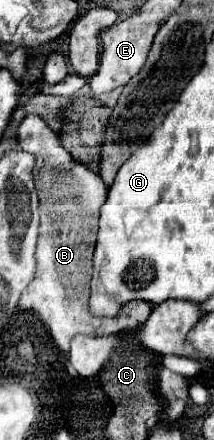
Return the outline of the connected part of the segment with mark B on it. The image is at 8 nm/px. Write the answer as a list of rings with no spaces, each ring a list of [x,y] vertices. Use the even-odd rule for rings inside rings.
[[[26,116],[18,128],[18,142],[20,148],[36,156],[36,166],[34,166],[34,182],[38,188],[38,198],[40,198],[40,236],[38,236],[38,246],[36,246],[36,276],[34,280],[26,286],[20,298],[20,308],[32,310],[40,316],[40,320],[48,326],[56,346],[62,352],[70,350],[70,340],[76,334],[84,336],[108,336],[108,334],[118,334],[124,330],[134,330],[136,326],[142,326],[150,314],[152,306],[148,302],[132,302],[132,306],[124,306],[120,310],[118,318],[92,318],[88,314],[88,290],[90,290],[90,276],[92,276],[92,250],[96,244],[96,230],[98,230],[98,212],[100,206],[106,202],[106,186],[94,174],[88,170],[84,164],[78,164],[72,160],[72,156],[66,152],[66,148],[60,146],[58,136],[38,118],[38,116]]]

